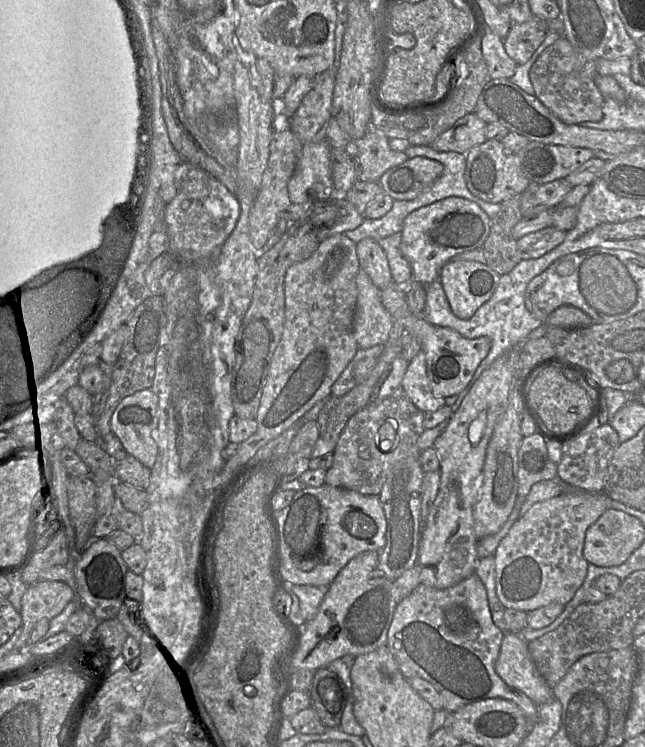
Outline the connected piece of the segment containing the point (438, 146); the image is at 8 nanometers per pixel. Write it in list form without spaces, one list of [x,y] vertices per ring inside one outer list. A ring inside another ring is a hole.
[[[474,112],[469,113],[457,120],[450,129],[439,135],[429,146],[436,151],[458,152],[466,155],[472,147],[487,140],[486,125],[487,123]]]

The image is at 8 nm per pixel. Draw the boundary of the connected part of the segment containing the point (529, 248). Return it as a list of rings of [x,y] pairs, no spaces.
[[[554,226],[545,227],[517,240],[517,252],[521,260],[535,259],[561,244],[567,232]]]

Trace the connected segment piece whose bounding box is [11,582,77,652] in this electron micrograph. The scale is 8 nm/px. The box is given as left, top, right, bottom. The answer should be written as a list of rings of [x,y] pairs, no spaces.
[[[37,582],[28,584],[20,601],[20,616],[23,633],[11,652],[19,652],[32,645],[26,645],[30,626],[42,619],[51,619],[71,600],[77,599],[75,589],[64,583]]]

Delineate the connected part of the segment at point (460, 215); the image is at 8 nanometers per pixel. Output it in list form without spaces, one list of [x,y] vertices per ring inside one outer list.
[[[447,197],[411,212],[401,230],[401,252],[410,264],[412,279],[429,284],[438,279],[442,266],[455,256],[482,247],[490,234],[491,218],[476,203]]]

